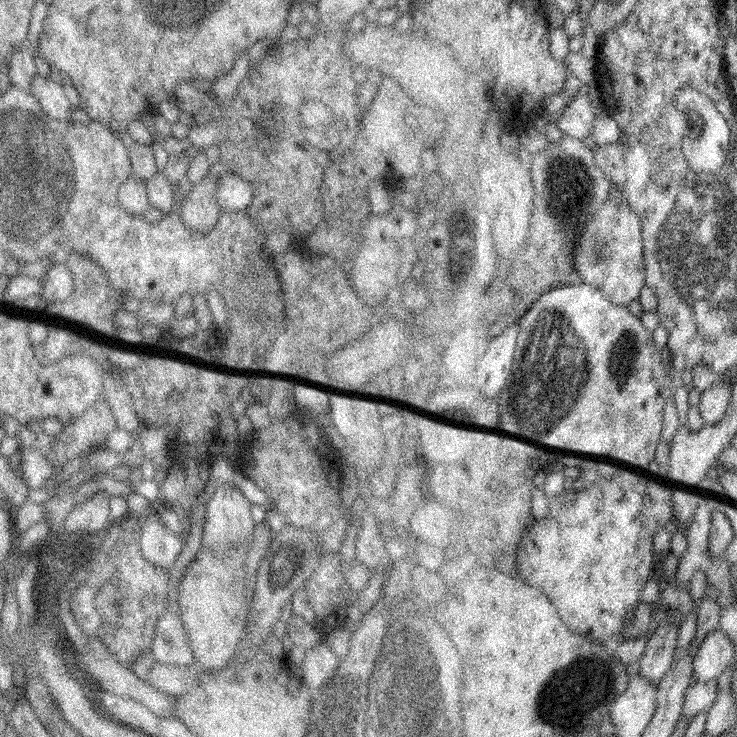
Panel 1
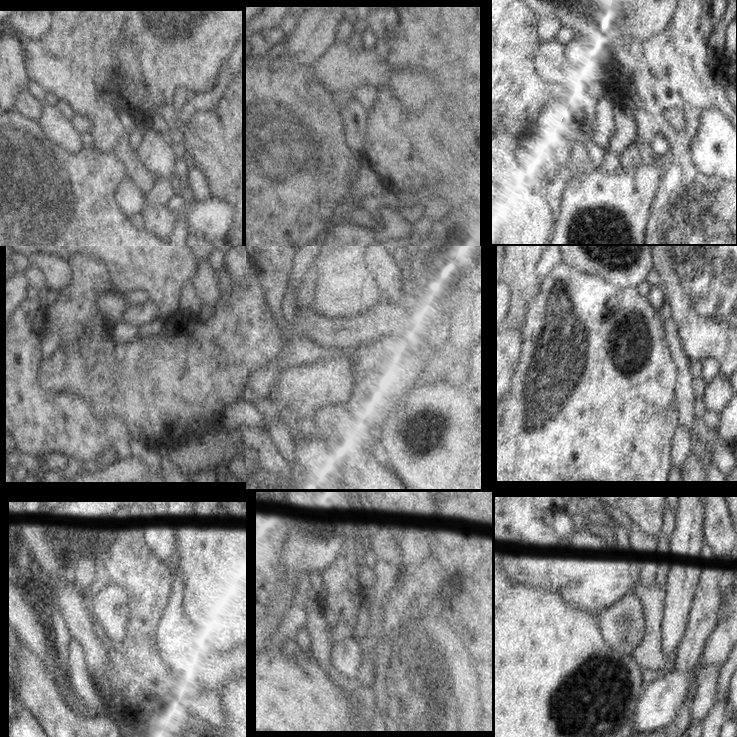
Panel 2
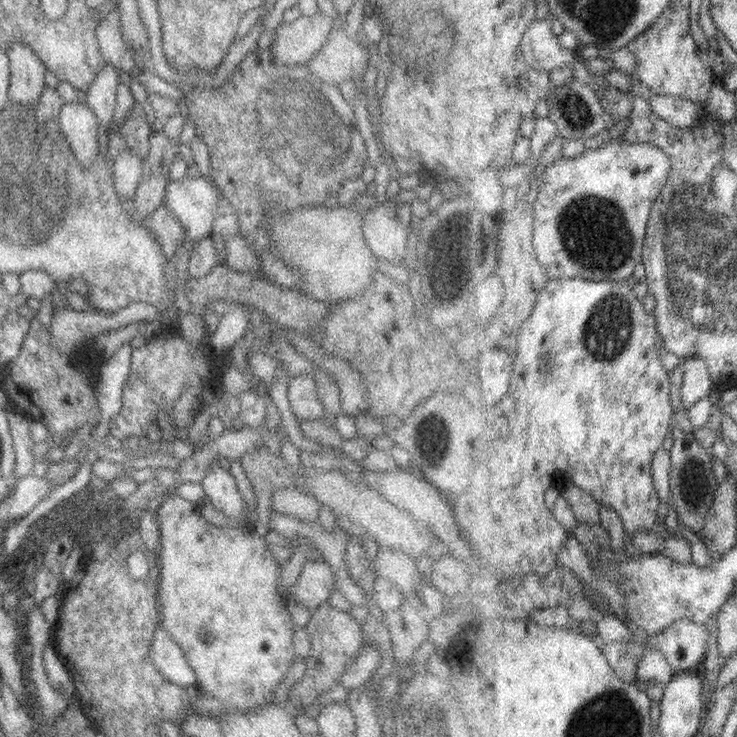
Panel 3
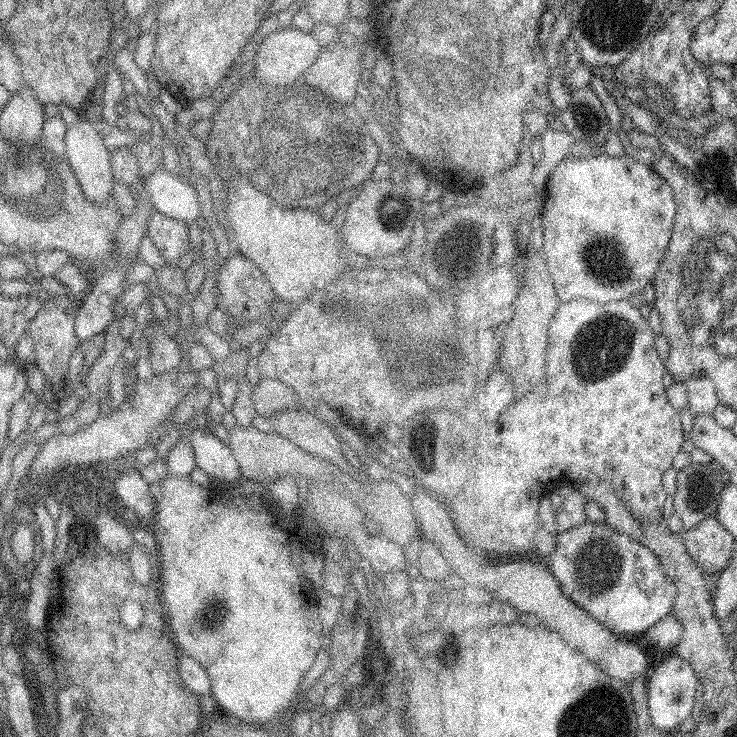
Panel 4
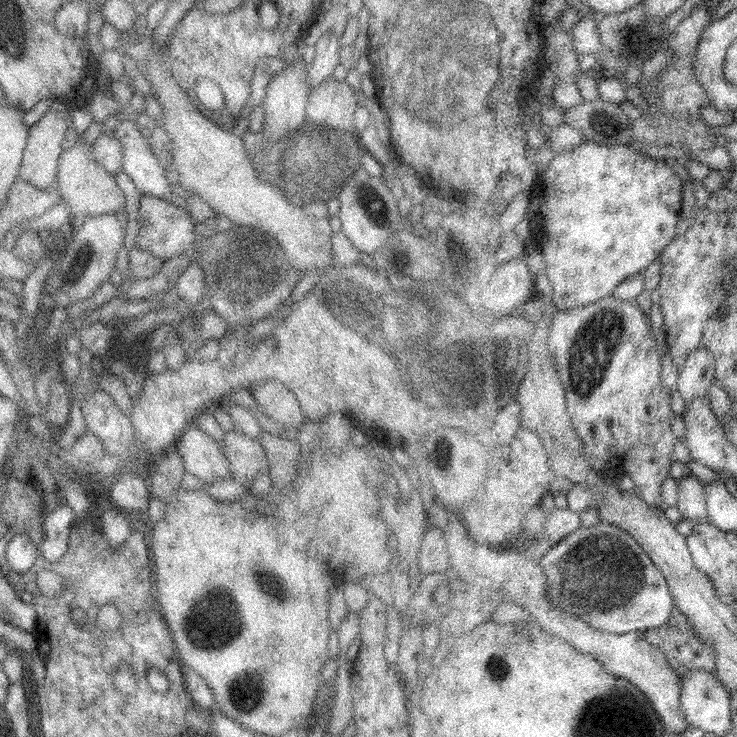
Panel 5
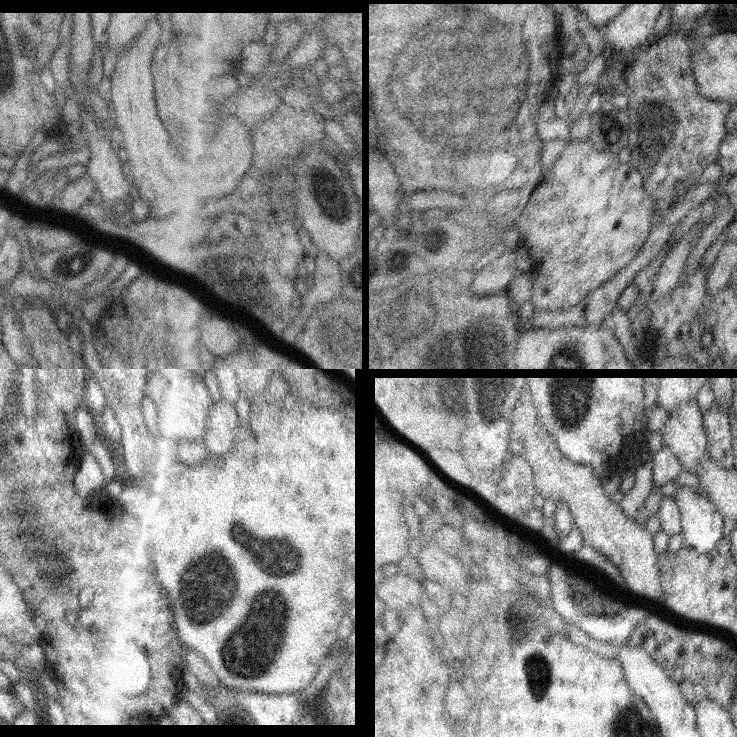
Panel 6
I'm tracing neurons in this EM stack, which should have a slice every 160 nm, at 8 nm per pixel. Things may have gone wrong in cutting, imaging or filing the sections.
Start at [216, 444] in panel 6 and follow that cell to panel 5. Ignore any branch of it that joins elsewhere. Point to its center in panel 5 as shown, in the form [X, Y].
[245, 458]

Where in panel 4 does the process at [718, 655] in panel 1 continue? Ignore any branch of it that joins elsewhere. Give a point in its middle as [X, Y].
[732, 588]

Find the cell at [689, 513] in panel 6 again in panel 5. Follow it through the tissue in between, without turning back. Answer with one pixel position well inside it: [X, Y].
[726, 511]

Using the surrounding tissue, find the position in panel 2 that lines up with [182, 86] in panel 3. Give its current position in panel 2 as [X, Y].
[172, 114]

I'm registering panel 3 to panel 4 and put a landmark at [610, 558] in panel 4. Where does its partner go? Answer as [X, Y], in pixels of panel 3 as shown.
[616, 563]

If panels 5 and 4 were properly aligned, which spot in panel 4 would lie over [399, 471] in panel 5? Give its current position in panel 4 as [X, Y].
[386, 466]

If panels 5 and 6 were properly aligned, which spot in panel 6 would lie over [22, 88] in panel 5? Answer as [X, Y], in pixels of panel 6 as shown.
[8, 127]

